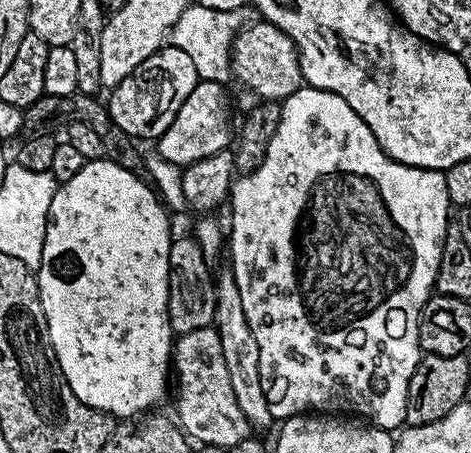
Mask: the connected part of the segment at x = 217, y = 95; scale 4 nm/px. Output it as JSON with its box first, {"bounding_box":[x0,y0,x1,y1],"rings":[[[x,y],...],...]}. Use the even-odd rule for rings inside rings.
{"bounding_box":[155,81,233,168],"rings":[[[198,81],[187,100],[180,106],[170,127],[156,139],[155,150],[162,159],[184,168],[230,147],[233,126],[230,126],[227,112],[223,109],[222,102],[227,98],[224,90],[224,85],[220,82]]]}

